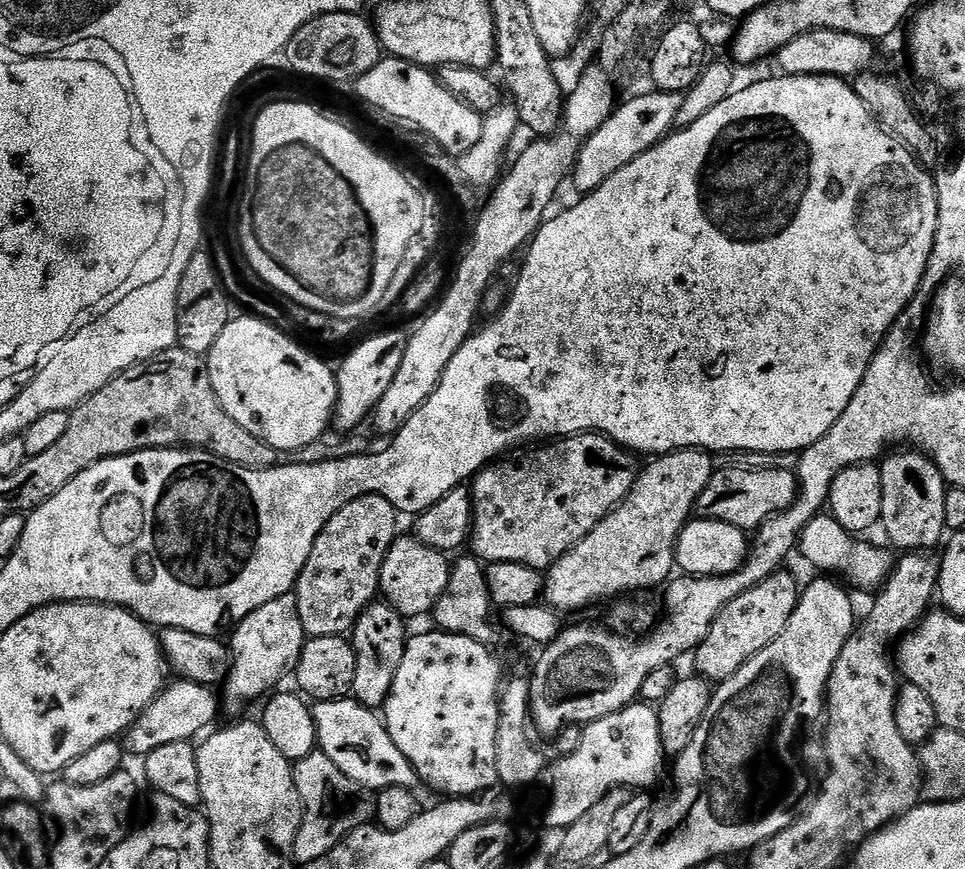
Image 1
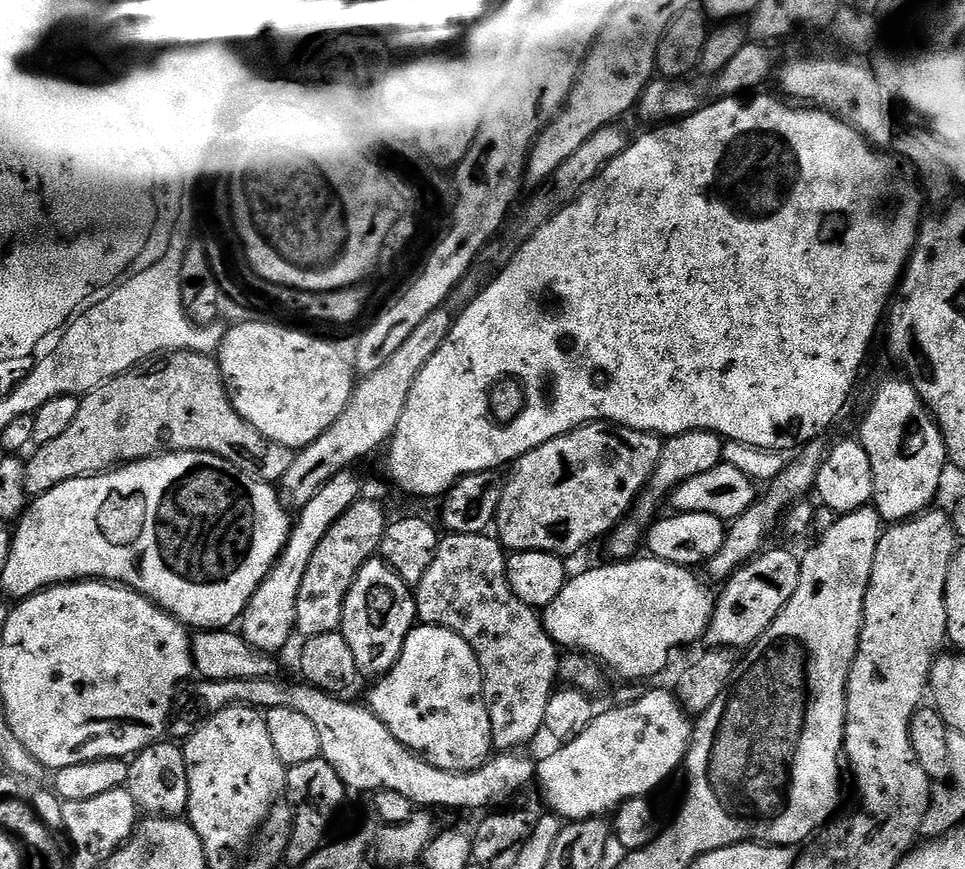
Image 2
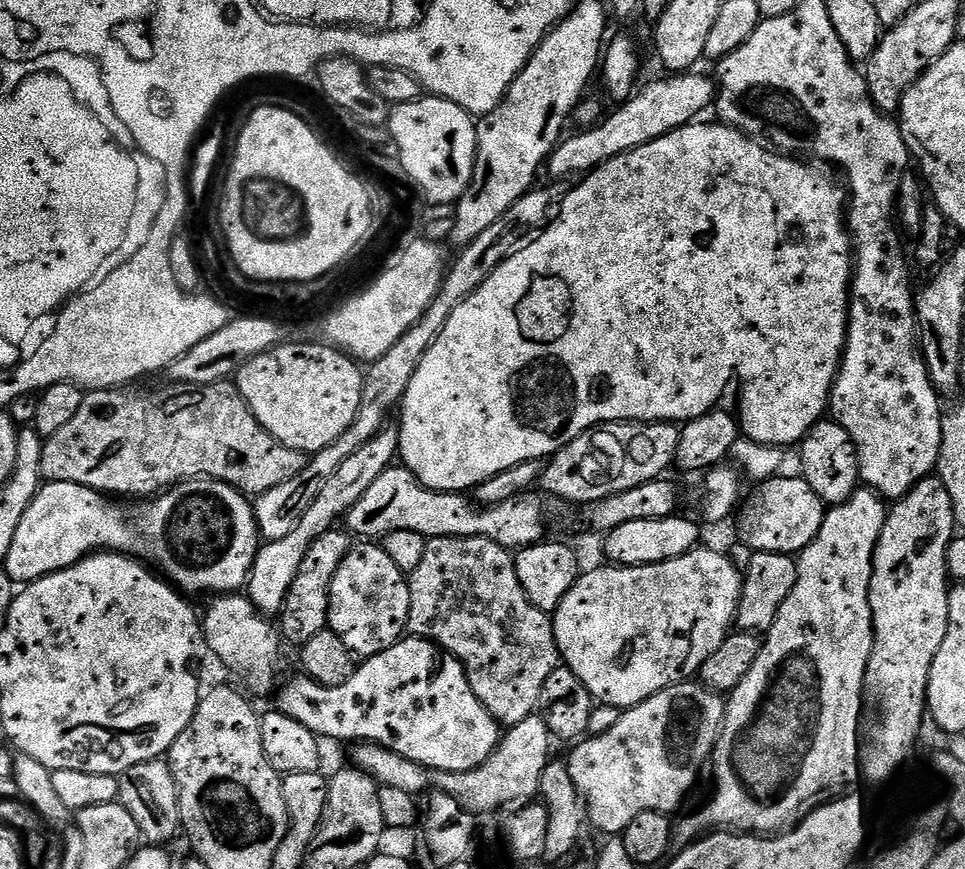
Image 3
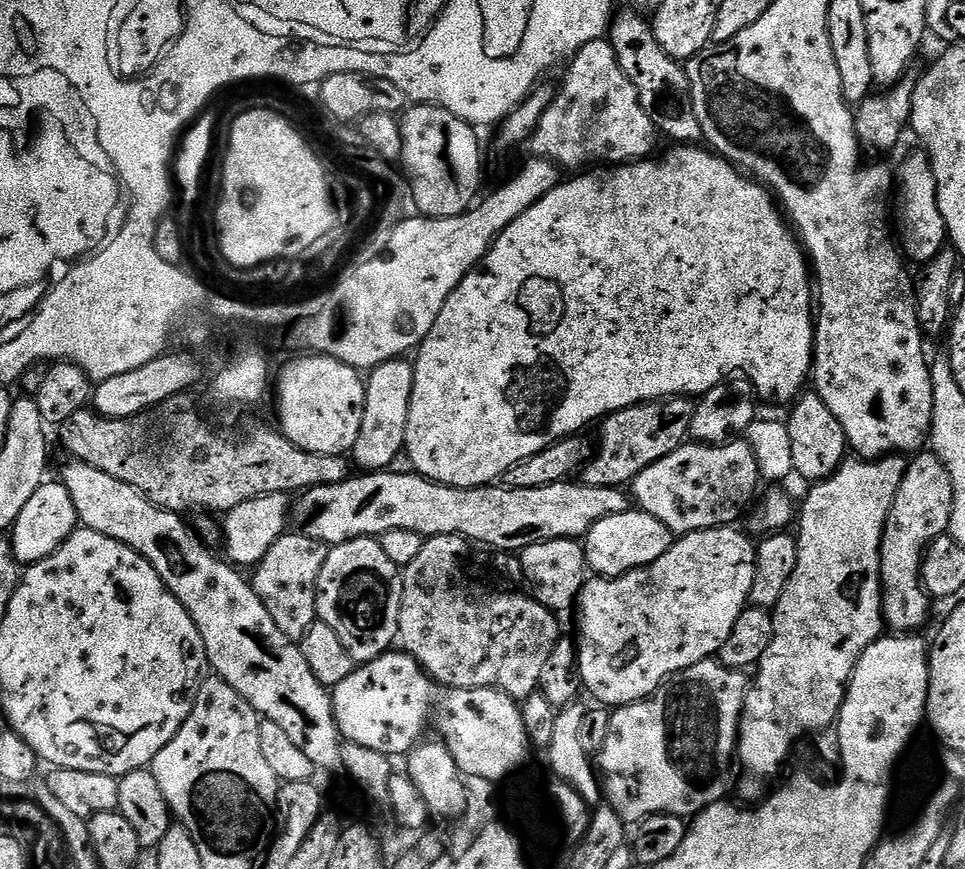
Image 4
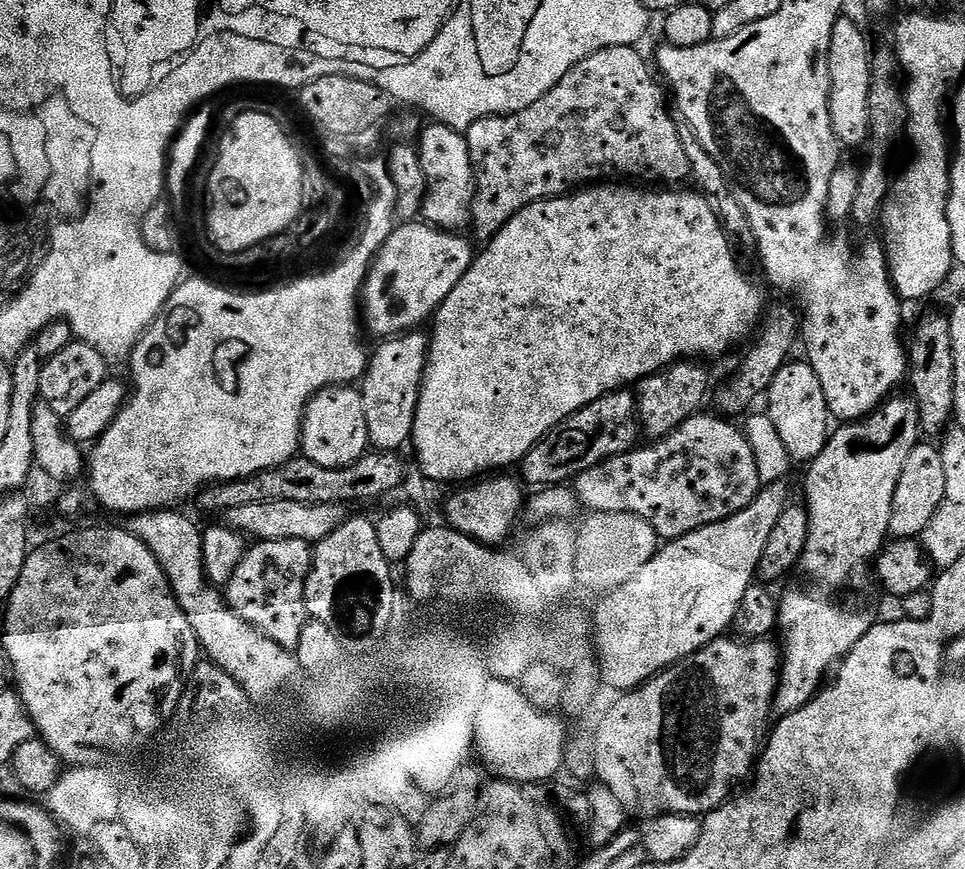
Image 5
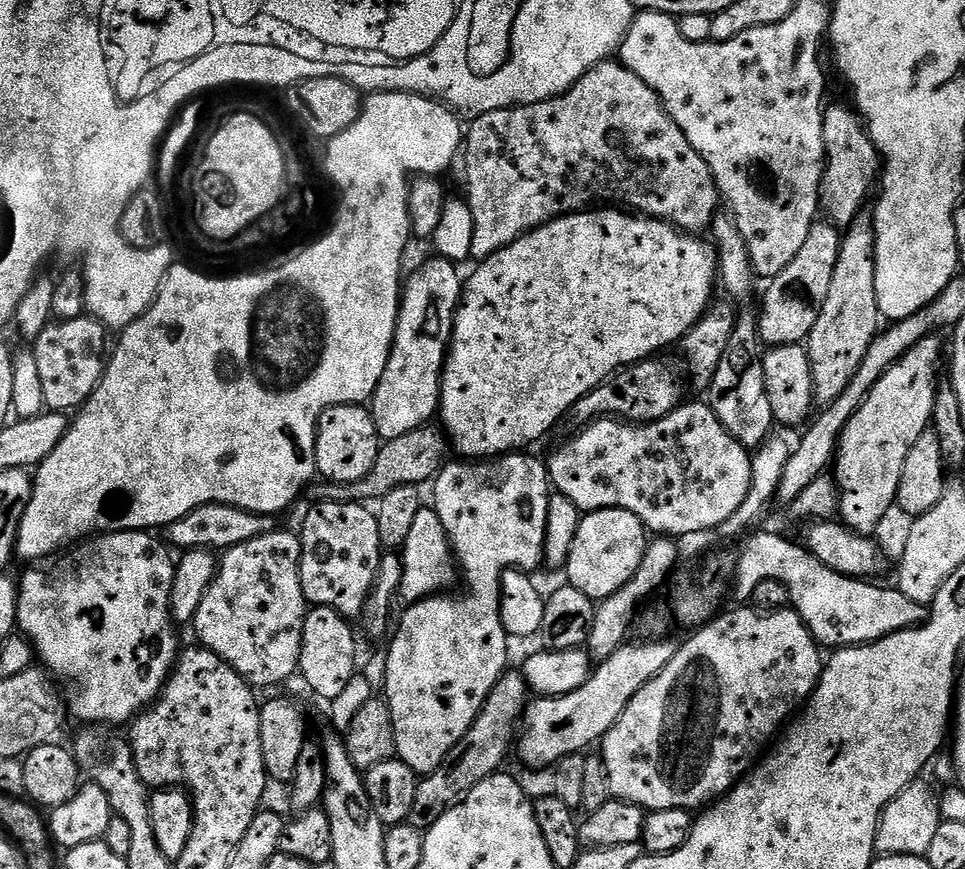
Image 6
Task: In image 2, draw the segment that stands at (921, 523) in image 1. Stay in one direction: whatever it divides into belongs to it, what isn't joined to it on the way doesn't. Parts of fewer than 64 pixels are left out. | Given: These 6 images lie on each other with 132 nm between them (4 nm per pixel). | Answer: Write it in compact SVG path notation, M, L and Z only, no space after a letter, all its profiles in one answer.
M905 379L884 380L872 392L872 401L860 420L858 439L870 458L870 470L874 480L872 504L881 521L889 525L911 520L912 517L927 512L933 507L932 499L940 492L940 483L944 480L944 468L949 467L948 451L936 421L920 401L920 396Z

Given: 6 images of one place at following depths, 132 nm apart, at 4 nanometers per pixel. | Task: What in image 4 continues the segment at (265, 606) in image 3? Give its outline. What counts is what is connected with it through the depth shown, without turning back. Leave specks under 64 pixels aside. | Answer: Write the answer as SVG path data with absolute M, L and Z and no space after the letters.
M397 358L380 364L367 373L366 410L362 410L362 430L358 430L358 442L354 442L350 453L357 469L383 472L405 451L406 426L410 418L410 398L414 390L414 367L407 359Z

